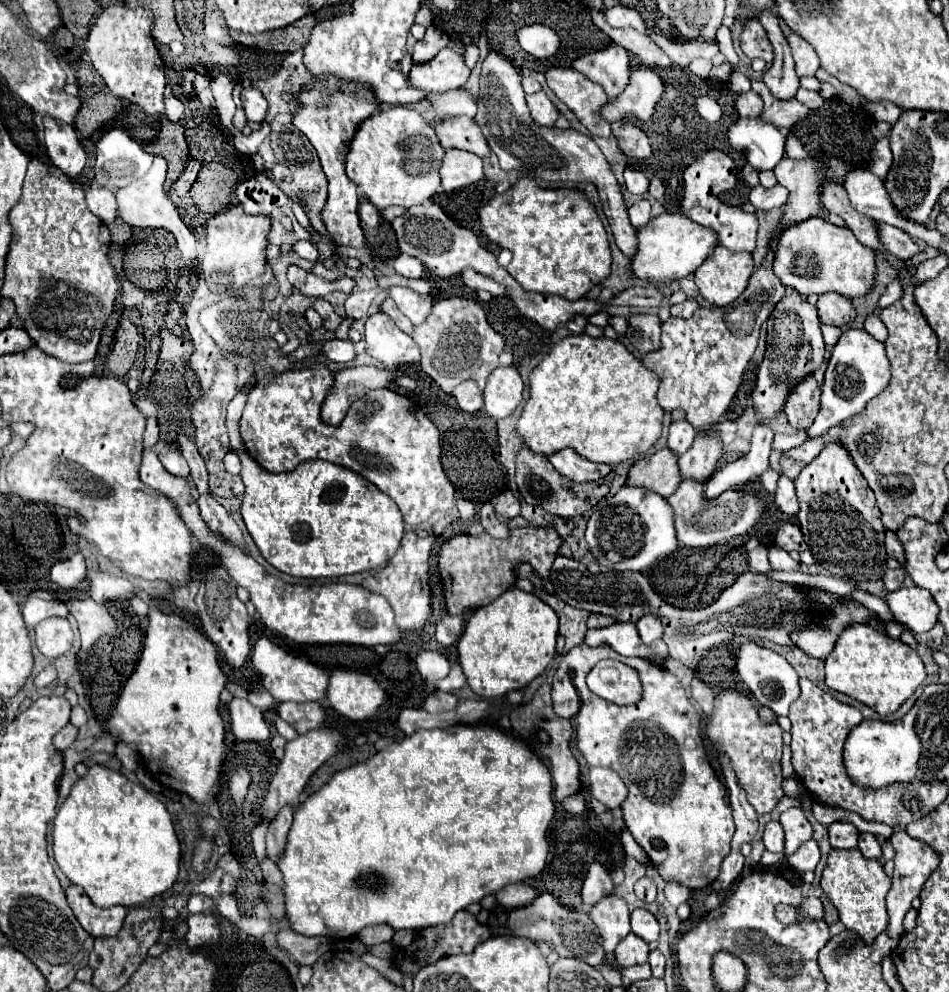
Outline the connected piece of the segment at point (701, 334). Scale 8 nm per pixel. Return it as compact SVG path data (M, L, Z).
M768 246L768 254L750 276L748 288L732 304L724 308L700 308L686 320L668 318L662 324L660 348L642 356L642 364L648 370L658 372L662 378L658 390L660 406L666 412L682 408L688 422L698 432L706 432L718 424L720 416L730 406L740 386L742 372L758 346L760 326L768 320L774 306L786 294L786 288L778 282L772 270L772 260L774 250Z

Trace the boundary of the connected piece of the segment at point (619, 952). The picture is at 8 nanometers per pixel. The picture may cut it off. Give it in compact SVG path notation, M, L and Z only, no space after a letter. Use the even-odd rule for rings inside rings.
M628 934L618 946L616 946L616 960L622 966L634 966L644 964L648 960L648 944L638 938L636 934Z

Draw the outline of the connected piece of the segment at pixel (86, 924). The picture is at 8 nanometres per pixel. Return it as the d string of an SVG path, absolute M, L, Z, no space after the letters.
M76 884L68 886L66 896L68 896L68 904L72 906L74 916L78 918L80 926L90 936L94 936L94 938L98 938L98 936L114 936L122 928L122 920L126 916L124 906L98 908L98 906L94 906L90 902L86 892Z

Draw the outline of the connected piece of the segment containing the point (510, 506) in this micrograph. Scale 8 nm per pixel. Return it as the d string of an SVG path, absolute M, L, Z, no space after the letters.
M510 490L502 492L496 498L496 506L494 508L496 508L498 514L502 514L506 518L516 518L520 514L520 502L518 502L518 498Z

